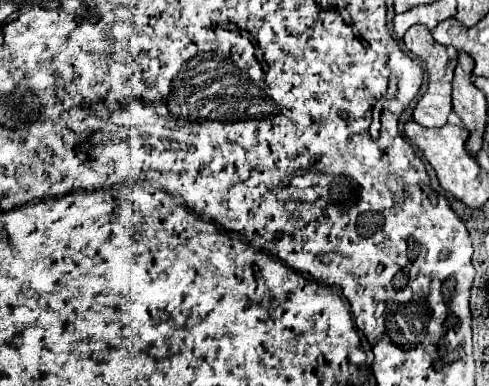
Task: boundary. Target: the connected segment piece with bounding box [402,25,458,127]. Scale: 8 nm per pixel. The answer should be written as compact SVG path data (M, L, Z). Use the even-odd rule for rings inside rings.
M414 25L412 29L406 31L404 35L404 45L422 61L426 61L426 69L428 69L428 91L422 95L422 99L418 101L416 109L414 109L414 121L424 125L424 127L442 127L448 121L448 115L452 111L452 73L458 61L458 51L454 47L444 47L440 43L434 41L430 29Z

